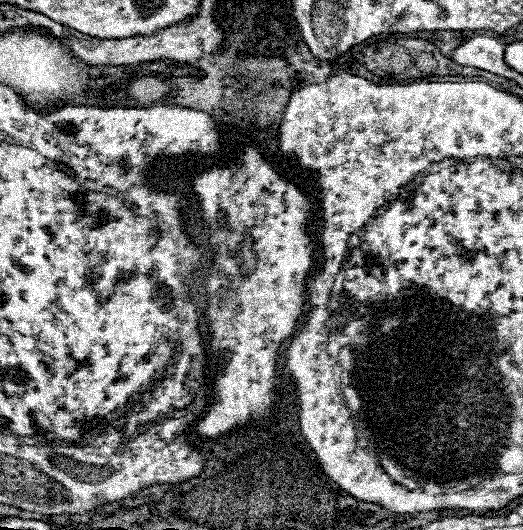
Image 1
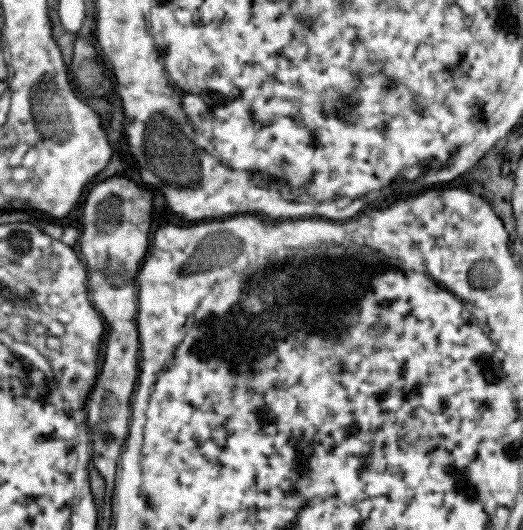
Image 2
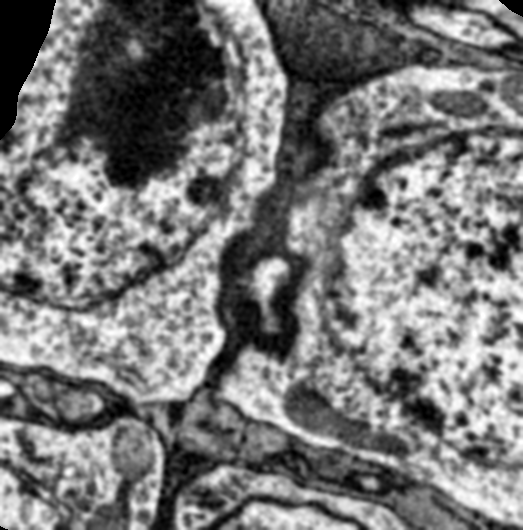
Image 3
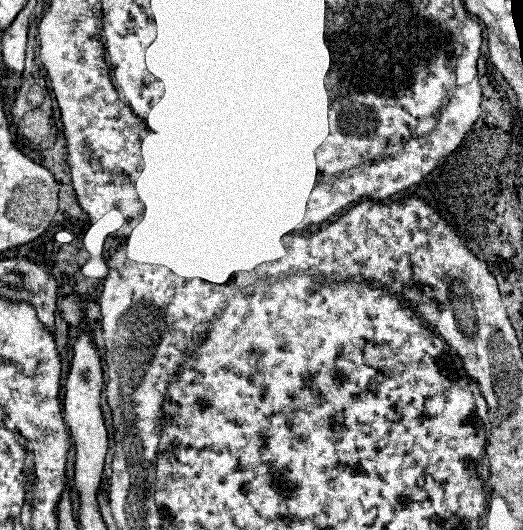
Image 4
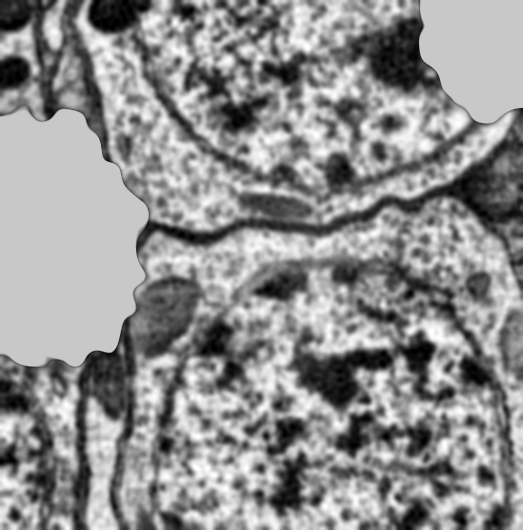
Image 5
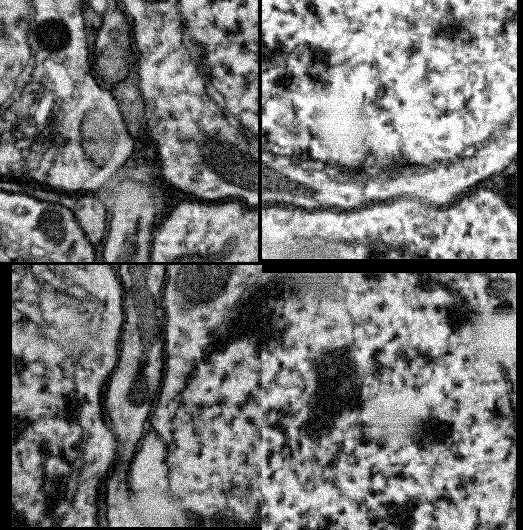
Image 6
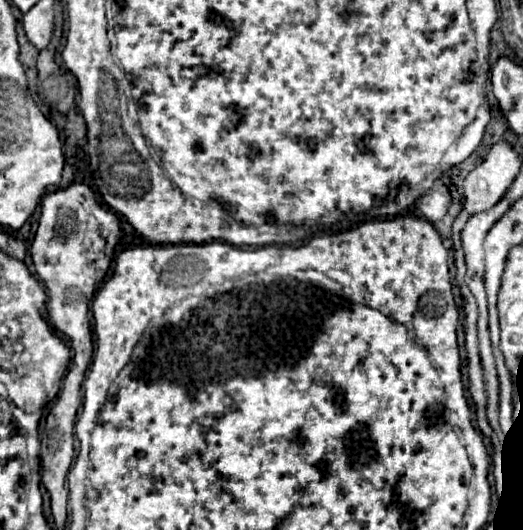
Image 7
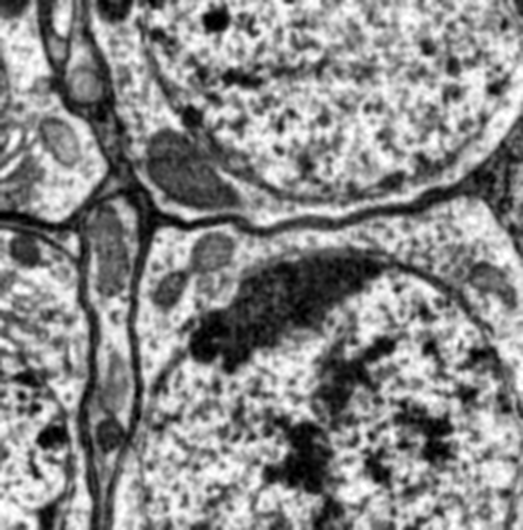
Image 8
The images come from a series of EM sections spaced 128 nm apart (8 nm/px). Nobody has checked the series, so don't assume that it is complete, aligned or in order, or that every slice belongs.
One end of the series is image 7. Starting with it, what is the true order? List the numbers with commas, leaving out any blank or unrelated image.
7, 2, 8, 6, 5, 4, 3, 1

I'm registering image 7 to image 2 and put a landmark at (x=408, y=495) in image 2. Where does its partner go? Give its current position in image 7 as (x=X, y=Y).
(x=353, y=526)

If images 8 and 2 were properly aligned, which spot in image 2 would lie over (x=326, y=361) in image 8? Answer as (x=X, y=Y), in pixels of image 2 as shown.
(x=326, y=361)

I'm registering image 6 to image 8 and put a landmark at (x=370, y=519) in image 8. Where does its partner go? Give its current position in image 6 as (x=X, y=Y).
(x=368, y=519)

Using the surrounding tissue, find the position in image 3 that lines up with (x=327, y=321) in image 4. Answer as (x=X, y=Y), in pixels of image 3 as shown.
(x=374, y=226)

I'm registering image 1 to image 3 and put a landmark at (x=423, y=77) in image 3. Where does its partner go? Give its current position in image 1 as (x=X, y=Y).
(x=166, y=480)

